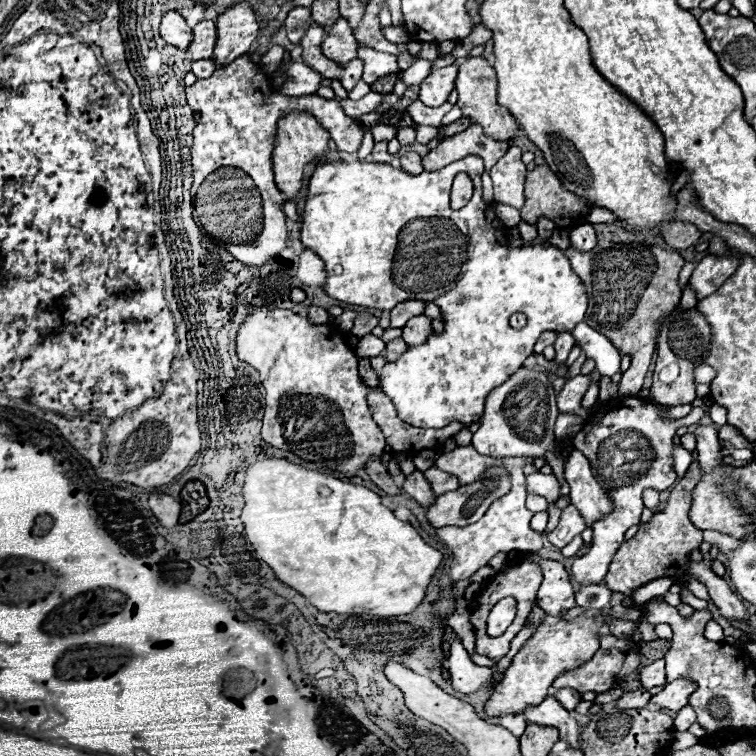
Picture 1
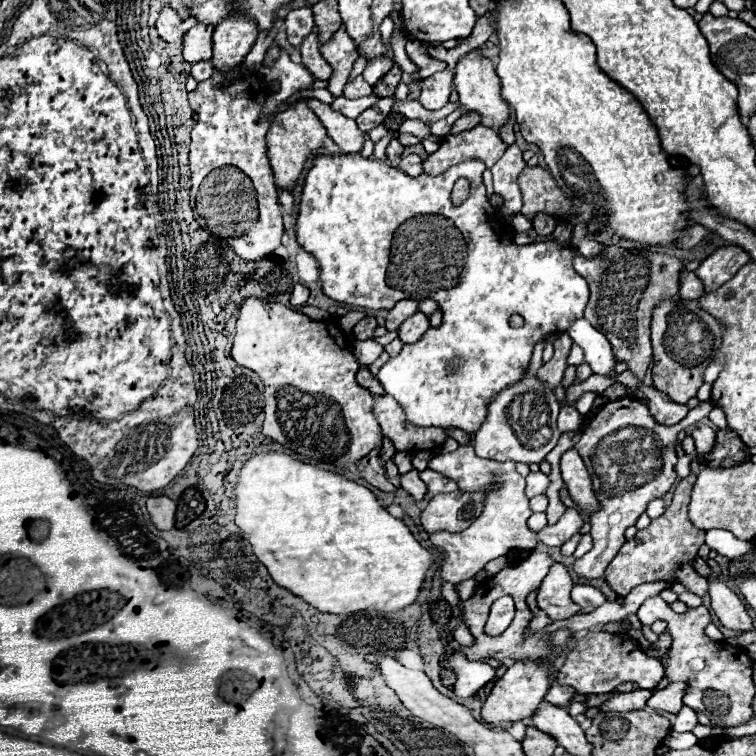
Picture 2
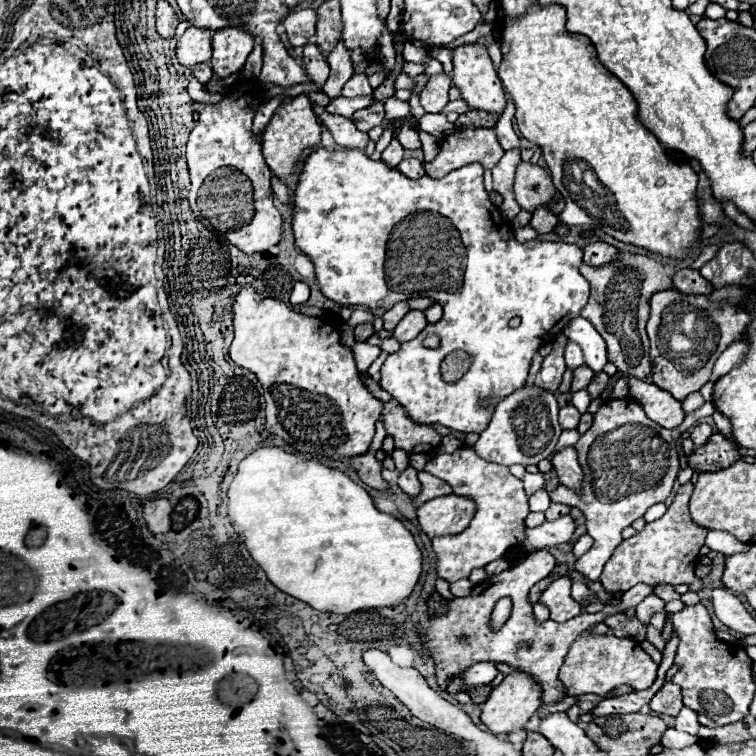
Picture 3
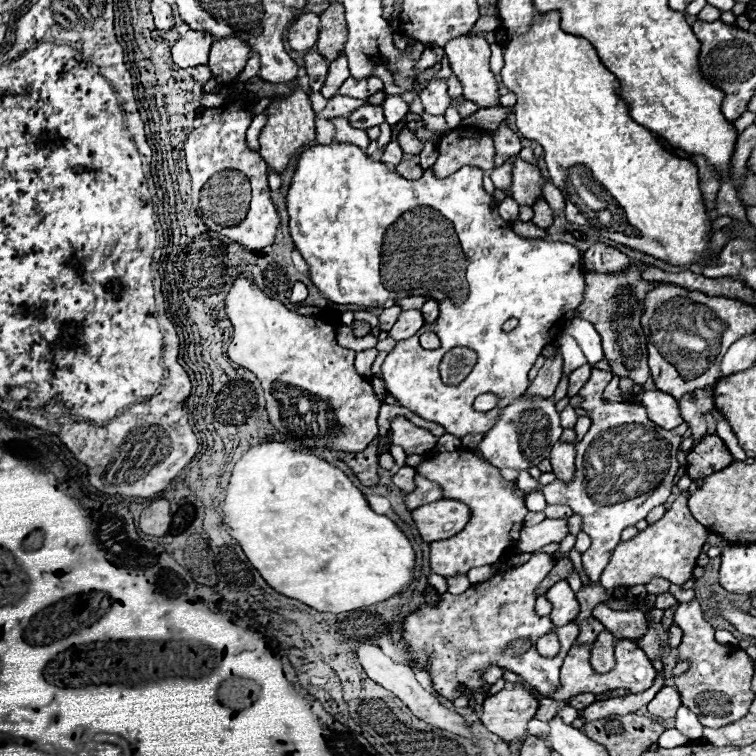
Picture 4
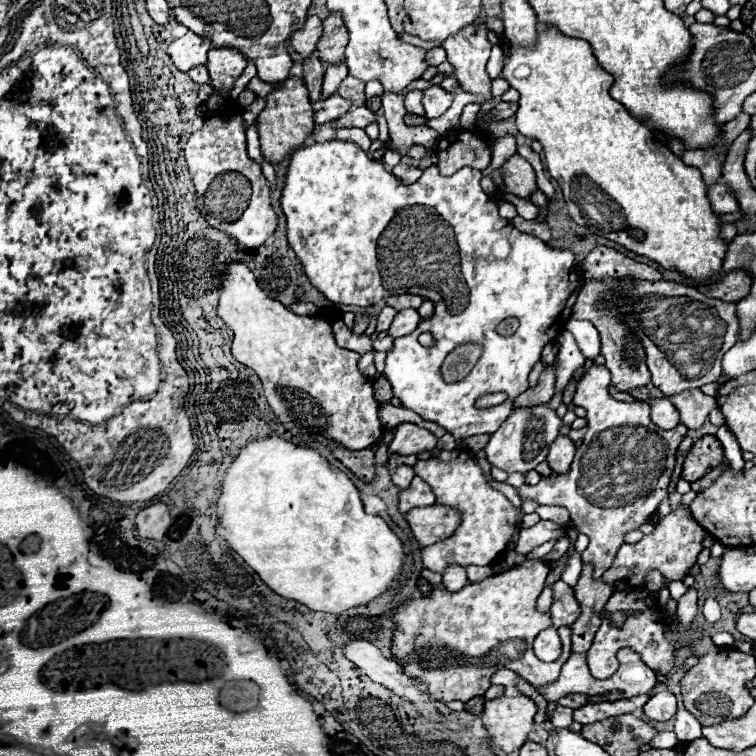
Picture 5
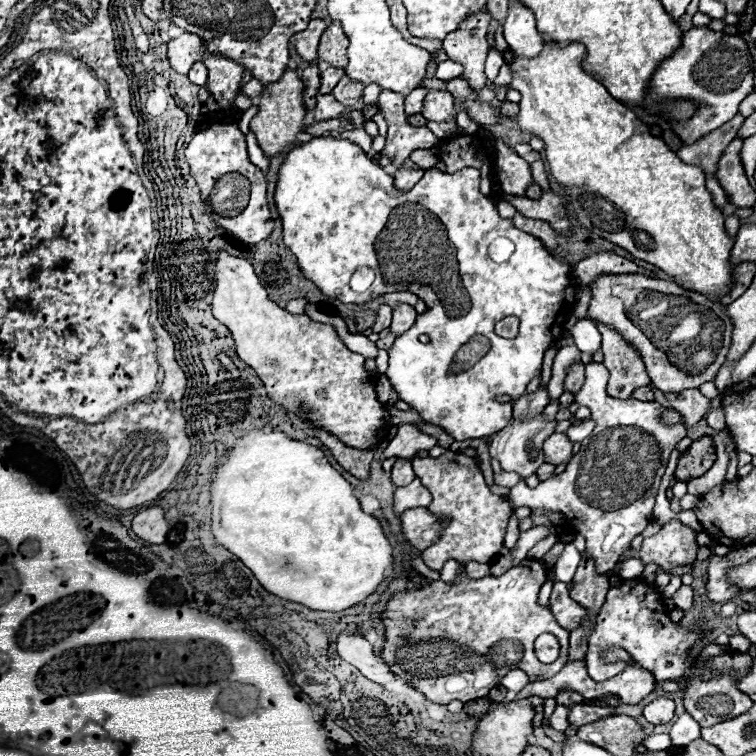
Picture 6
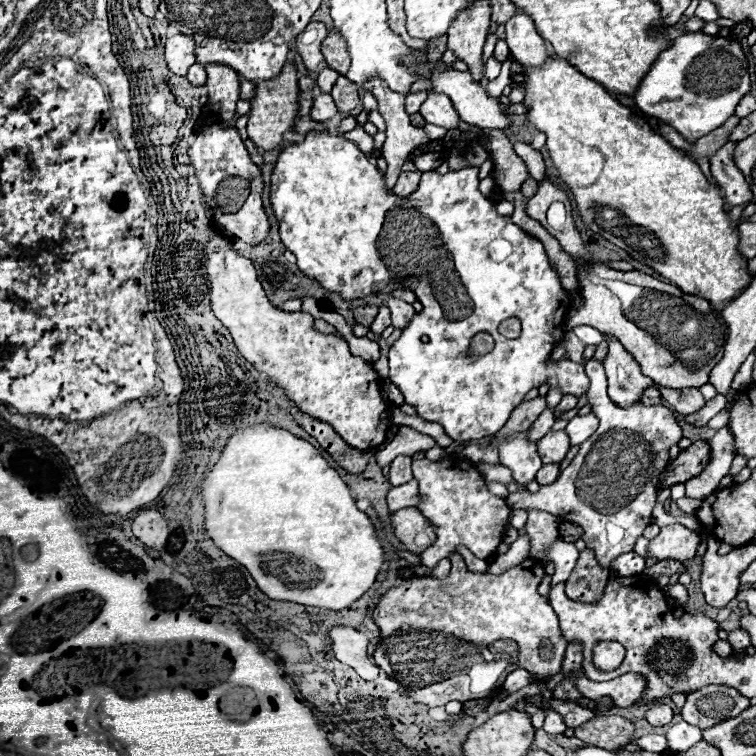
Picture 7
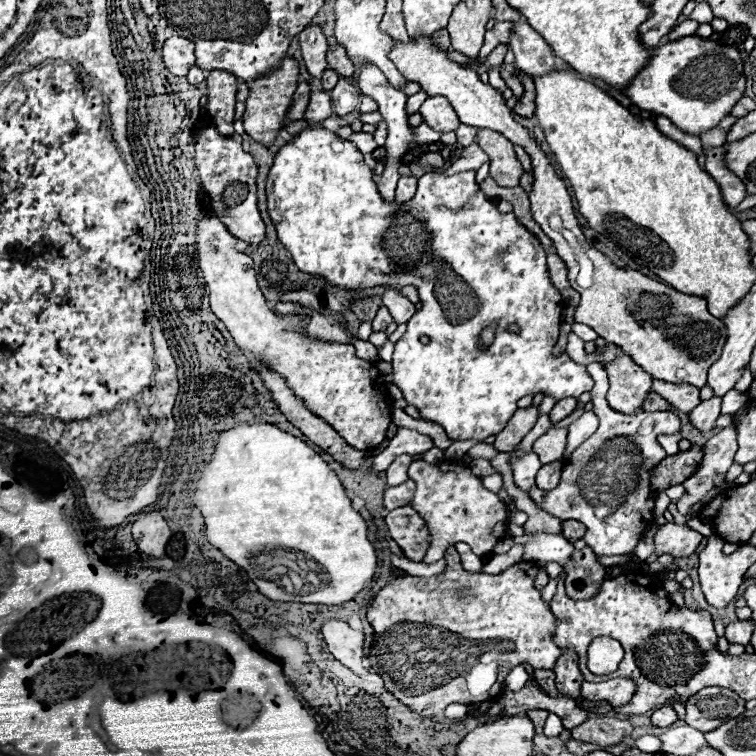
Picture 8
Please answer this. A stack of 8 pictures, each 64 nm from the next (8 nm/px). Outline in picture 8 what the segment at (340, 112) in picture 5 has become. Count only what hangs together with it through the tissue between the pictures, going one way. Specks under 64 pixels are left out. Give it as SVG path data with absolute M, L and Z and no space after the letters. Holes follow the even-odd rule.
M310 92L310 104L308 104L308 116L312 114L312 122L322 122L332 114L332 102L326 92Z

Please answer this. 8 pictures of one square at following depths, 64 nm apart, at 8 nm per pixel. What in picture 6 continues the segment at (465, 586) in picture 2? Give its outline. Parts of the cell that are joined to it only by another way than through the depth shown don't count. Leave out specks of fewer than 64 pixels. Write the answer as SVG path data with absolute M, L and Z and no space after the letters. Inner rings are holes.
M448 560L440 570L440 580L442 582L452 582L458 572L460 572L460 564L456 560Z

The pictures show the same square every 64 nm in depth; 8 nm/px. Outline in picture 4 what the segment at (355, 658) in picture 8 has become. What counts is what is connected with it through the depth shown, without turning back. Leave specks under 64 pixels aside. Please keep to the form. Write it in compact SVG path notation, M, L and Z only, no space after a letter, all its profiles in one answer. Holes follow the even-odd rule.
M368 642L360 644L360 646L354 650L354 654L356 654L360 666L364 668L364 672L368 674L368 678L374 680L374 682L378 682L380 686L384 686L384 688L390 690L392 694L396 694L402 702L406 702L406 706L408 706L420 720L424 720L424 722L428 722L428 724L432 724L432 726L436 726L436 728L448 730L448 732L452 732L452 734L460 734L460 736L464 736L464 738L476 738L476 736L470 732L470 726L464 722L464 718L462 718L460 714L456 714L452 708L444 708L444 706L438 702L436 694L424 690L424 688L416 682L416 676L414 676L414 672L410 670L410 666L392 662L388 656L382 654L382 650L380 650L378 646L368 644Z

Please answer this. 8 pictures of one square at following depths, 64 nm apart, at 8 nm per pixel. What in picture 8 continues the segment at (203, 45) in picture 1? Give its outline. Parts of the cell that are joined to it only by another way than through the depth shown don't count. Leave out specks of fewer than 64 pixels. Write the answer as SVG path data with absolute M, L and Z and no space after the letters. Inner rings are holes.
M174 34L164 42L162 60L166 70L170 70L174 76L186 76L194 66L194 44L188 38Z

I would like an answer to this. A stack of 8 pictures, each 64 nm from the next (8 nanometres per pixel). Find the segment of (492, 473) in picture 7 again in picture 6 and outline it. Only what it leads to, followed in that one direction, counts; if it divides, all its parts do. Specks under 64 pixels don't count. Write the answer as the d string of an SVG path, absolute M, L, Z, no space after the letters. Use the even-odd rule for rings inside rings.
M500 472L500 474L494 474L494 482L496 484L502 484L502 486L508 486L508 488L512 488L512 486L516 486L516 482L518 482L520 478L518 478L518 474L512 474L512 472Z

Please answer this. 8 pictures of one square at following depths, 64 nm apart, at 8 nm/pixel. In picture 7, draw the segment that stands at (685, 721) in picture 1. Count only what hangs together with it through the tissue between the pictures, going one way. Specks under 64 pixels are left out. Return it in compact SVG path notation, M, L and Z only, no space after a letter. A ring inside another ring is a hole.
M682 718L676 720L676 724L666 732L666 740L668 740L668 750L674 754L684 754L688 752L694 744L698 744L702 740L702 730L696 726L690 726L688 722L684 722Z

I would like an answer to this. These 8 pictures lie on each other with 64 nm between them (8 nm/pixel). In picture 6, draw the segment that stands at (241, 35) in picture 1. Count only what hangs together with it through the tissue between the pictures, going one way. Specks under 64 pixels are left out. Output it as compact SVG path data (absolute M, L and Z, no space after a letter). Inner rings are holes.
M208 56L204 60L208 68L208 90L212 98L218 102L218 108L224 112L232 112L234 100L238 96L240 80L244 74L244 68L238 66L236 62L228 62L228 58L218 58L218 56Z

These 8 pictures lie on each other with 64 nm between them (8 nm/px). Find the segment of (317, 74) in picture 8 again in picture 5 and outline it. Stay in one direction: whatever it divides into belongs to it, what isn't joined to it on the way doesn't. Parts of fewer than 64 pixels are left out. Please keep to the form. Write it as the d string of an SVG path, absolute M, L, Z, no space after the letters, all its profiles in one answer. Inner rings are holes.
M308 16L306 24L302 30L296 30L290 38L294 50L302 56L302 58L310 58L312 52L316 50L316 44L322 36L322 20L318 16Z

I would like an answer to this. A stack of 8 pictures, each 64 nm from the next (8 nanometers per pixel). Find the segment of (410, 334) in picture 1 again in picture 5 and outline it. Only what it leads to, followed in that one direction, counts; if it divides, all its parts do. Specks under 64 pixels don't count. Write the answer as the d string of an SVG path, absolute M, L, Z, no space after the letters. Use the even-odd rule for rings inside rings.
M414 308L398 310L398 314L394 316L394 322L392 322L388 334L394 336L394 338L406 336L406 334L410 334L418 326L418 322L420 322L420 314Z

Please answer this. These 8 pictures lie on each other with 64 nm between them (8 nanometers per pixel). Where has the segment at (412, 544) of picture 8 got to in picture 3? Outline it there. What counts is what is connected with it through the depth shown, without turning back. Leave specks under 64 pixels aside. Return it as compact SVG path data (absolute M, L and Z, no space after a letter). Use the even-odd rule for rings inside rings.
M454 494L434 498L416 510L420 528L428 538L460 534L474 518L474 512L476 506L472 500Z

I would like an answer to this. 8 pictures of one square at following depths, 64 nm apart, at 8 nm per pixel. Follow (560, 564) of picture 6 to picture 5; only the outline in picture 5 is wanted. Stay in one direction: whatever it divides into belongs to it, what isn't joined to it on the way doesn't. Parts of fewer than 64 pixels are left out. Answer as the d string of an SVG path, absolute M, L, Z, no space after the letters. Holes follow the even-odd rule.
M568 550L568 552L566 552L566 566L564 566L564 570L562 570L562 580L564 580L566 584L570 584L570 586L576 586L580 568L582 568L580 554Z

